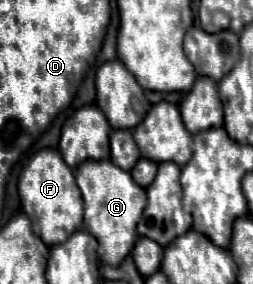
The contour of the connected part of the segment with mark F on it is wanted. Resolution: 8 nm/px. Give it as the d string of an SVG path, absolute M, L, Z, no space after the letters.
M40 150L28 162L18 180L18 192L22 198L22 208L32 220L34 232L44 240L46 246L64 242L82 226L82 194L74 182L72 170L66 166L66 162L62 162L62 154L58 154L58 150Z

